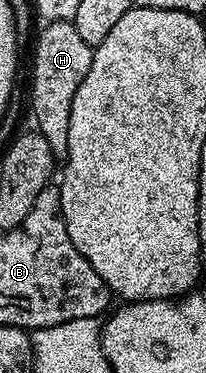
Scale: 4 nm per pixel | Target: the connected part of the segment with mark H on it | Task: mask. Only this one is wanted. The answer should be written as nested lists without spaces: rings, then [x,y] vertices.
[[[50,21],[40,26],[41,34],[33,45],[33,117],[37,120],[36,132],[51,143],[54,158],[61,159],[68,154],[67,131],[71,131],[71,103],[75,99],[75,91],[79,91],[79,83],[91,71],[91,59],[94,46],[83,43],[79,31],[75,31],[72,21]]]

